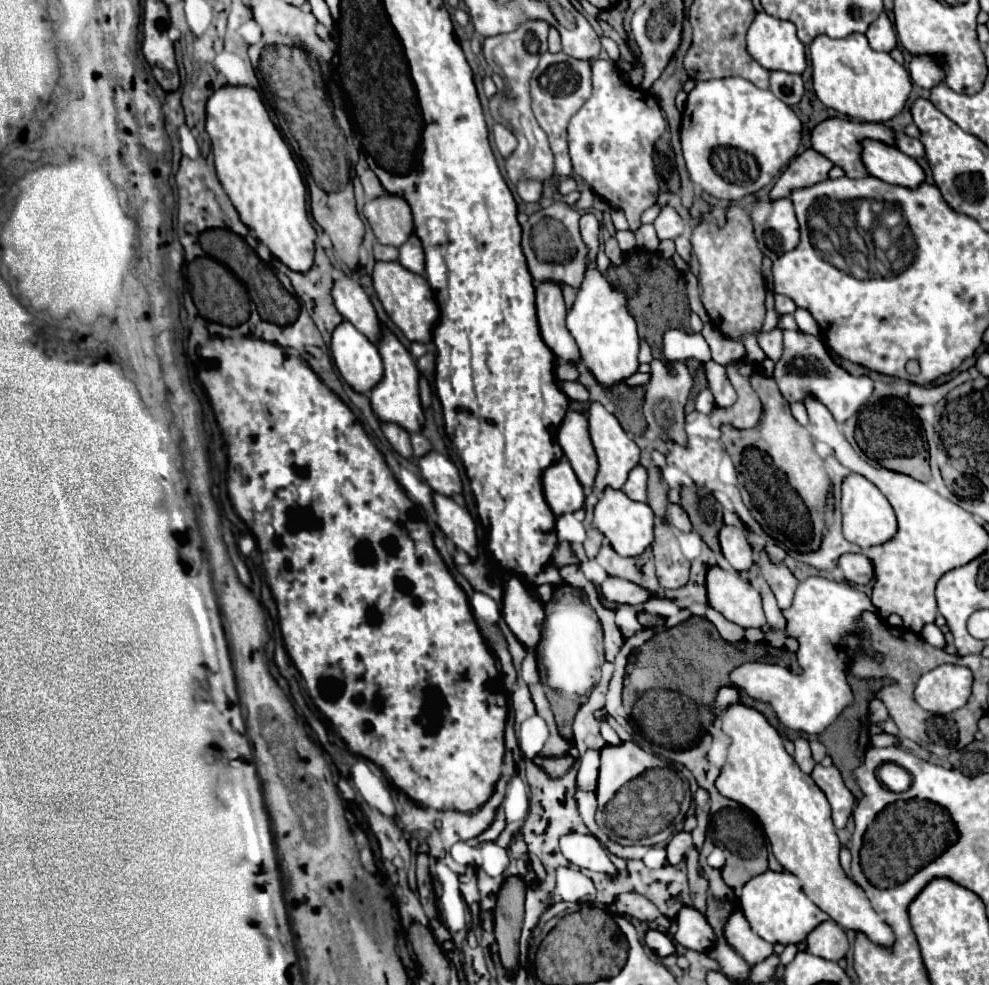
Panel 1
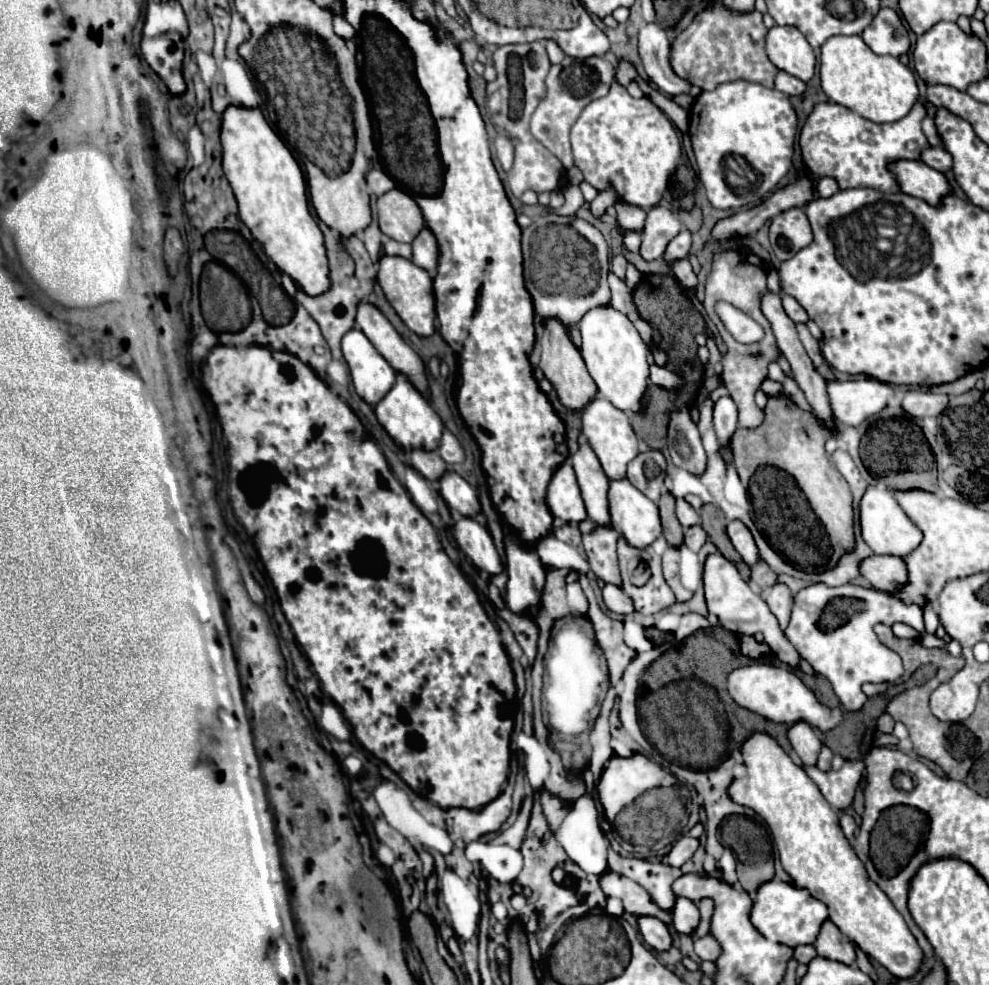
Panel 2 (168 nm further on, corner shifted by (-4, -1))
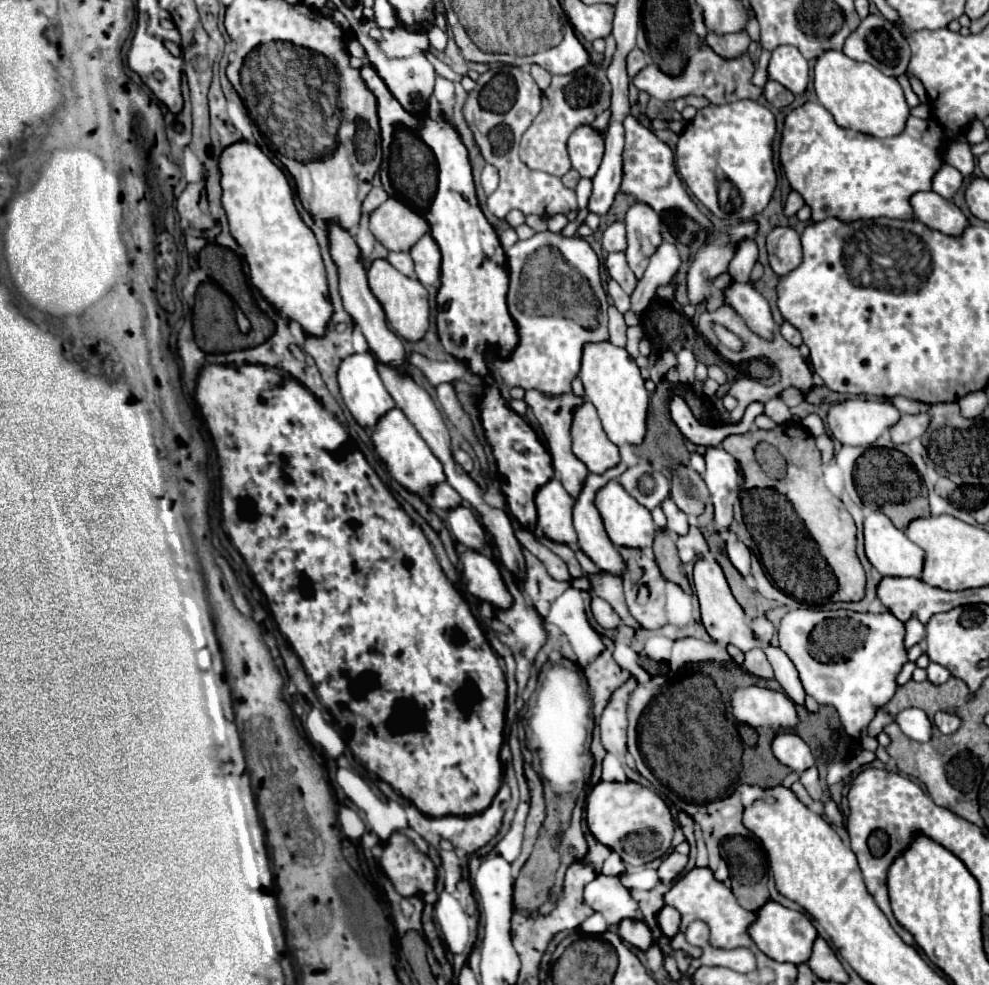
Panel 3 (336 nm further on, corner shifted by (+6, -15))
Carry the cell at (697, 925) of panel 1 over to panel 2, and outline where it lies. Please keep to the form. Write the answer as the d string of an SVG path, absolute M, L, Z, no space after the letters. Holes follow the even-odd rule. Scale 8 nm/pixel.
M679 897L675 907L673 907L673 927L677 933L685 933L685 935L693 935L695 927L699 925L699 909L697 905L687 899L687 897Z

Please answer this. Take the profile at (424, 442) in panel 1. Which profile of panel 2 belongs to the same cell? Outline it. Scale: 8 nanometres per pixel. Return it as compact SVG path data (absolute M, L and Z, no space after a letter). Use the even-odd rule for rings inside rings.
M447 429L443 431L443 437L439 441L439 447L437 447L437 453L439 457L443 457L443 461L447 465L453 465L453 463L461 463L465 453L463 453L463 447L459 445L459 441L455 439L455 435L451 435Z

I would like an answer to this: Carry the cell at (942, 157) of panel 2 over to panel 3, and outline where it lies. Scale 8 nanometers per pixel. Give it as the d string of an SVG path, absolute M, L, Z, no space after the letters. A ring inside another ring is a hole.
M947 163L933 177L933 191L939 193L943 199L951 199L961 187L963 187L963 175Z

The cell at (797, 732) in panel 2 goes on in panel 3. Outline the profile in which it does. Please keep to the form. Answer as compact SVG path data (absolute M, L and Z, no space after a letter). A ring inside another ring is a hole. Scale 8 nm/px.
M777 733L773 739L773 755L779 763L791 767L797 773L815 765L815 757L807 743L795 733Z

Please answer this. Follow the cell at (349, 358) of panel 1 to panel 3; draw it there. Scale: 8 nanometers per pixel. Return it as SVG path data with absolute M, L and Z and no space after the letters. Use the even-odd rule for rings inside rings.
M355 353L351 357L347 357L341 367L339 367L339 387L341 387L341 395L343 395L343 401L347 405L347 409L351 411L351 415L355 417L355 421L371 431L377 421L395 407L395 401L391 399L391 395L387 393L379 373L377 373L377 365L375 365L375 359L371 353Z

